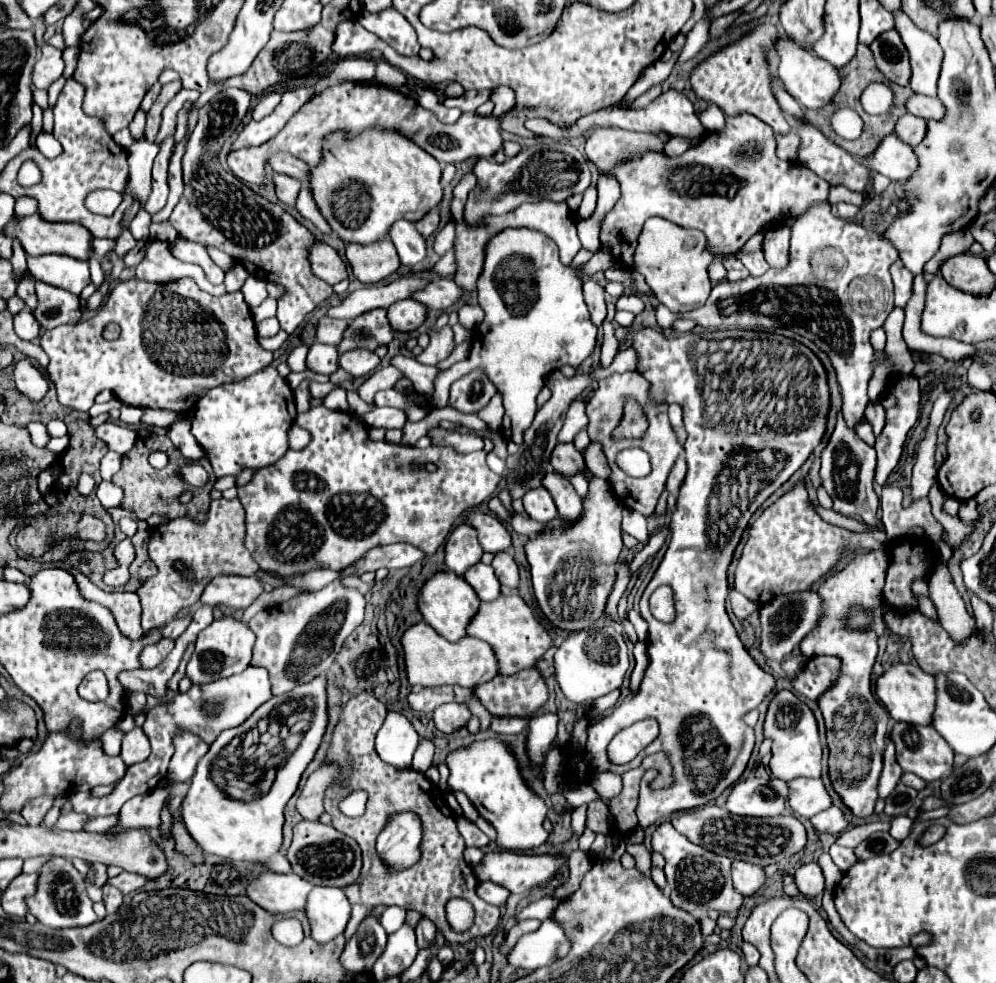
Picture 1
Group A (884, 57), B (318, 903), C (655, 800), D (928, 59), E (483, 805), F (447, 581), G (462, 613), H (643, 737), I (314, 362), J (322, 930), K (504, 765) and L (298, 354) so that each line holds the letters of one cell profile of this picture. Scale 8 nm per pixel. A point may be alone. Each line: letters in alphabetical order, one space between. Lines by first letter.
A
B J
C
D
E K
F G
H
I
L

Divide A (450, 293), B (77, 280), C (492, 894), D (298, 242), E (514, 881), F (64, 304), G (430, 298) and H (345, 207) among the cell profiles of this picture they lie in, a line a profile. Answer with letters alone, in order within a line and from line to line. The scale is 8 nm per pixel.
A G
B
C
D
E
F
H

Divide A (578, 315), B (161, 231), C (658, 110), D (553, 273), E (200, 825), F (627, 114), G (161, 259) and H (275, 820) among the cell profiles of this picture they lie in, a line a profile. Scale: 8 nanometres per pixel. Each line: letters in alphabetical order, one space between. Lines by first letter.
A D
B
C F
E H
G

